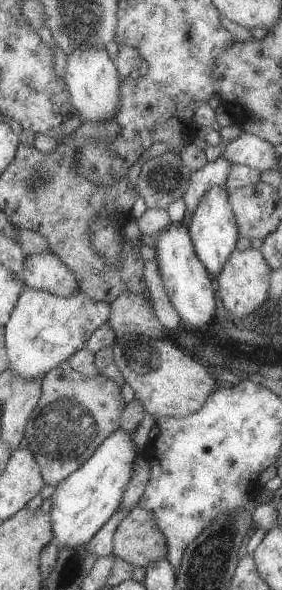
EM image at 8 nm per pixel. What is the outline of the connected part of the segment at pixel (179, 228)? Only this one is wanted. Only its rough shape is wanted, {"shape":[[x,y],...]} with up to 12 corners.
{"shape":[[188,228],[155,237],[164,291],[186,327],[204,329],[216,290]]}

